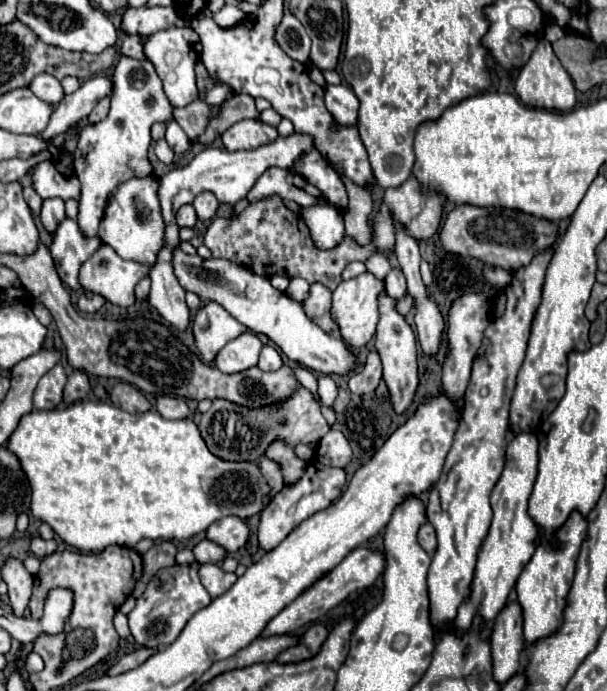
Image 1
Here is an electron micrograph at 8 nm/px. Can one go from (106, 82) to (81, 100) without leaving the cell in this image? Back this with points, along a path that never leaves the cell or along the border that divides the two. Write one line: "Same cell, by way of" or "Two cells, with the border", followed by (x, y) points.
Same cell, by way of (92, 88)

